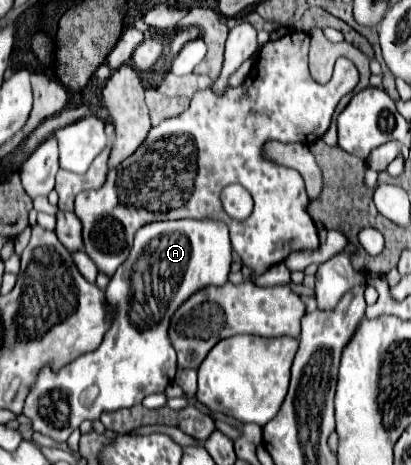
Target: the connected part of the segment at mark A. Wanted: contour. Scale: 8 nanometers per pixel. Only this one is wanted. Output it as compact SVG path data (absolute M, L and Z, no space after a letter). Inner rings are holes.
M167 220L137 230L129 258L105 290L113 306L113 322L101 346L57 372L47 364L39 370L23 408L33 430L65 442L83 420L99 420L103 412L129 408L147 394L165 392L177 370L175 350L167 336L173 310L199 288L227 284L231 260L229 230L221 220Z

